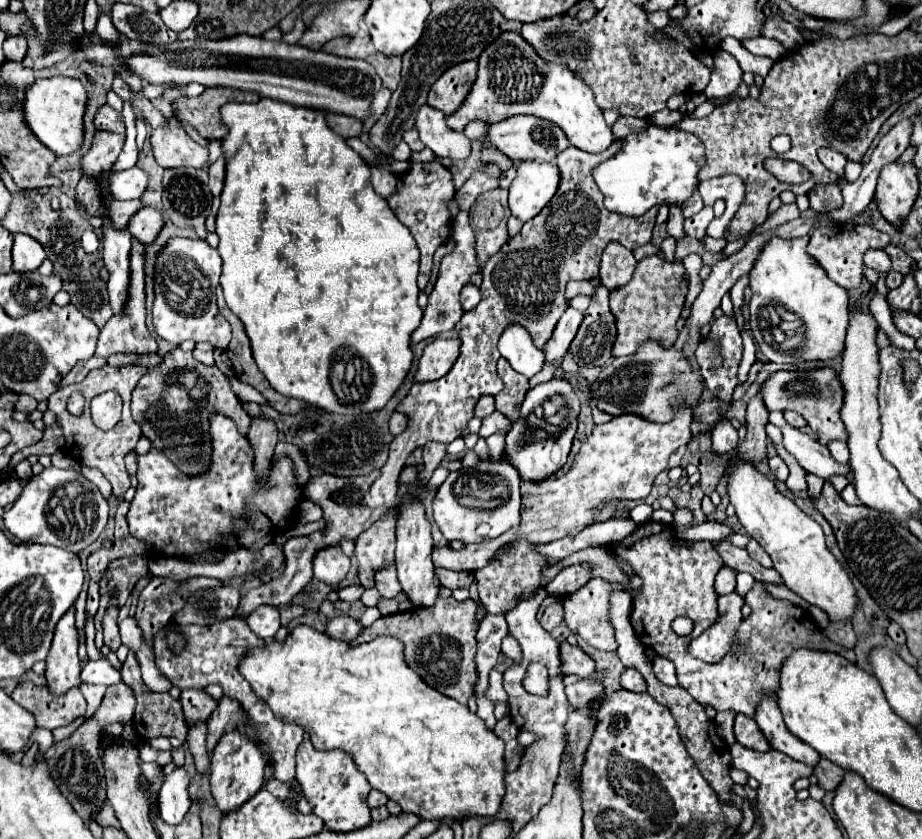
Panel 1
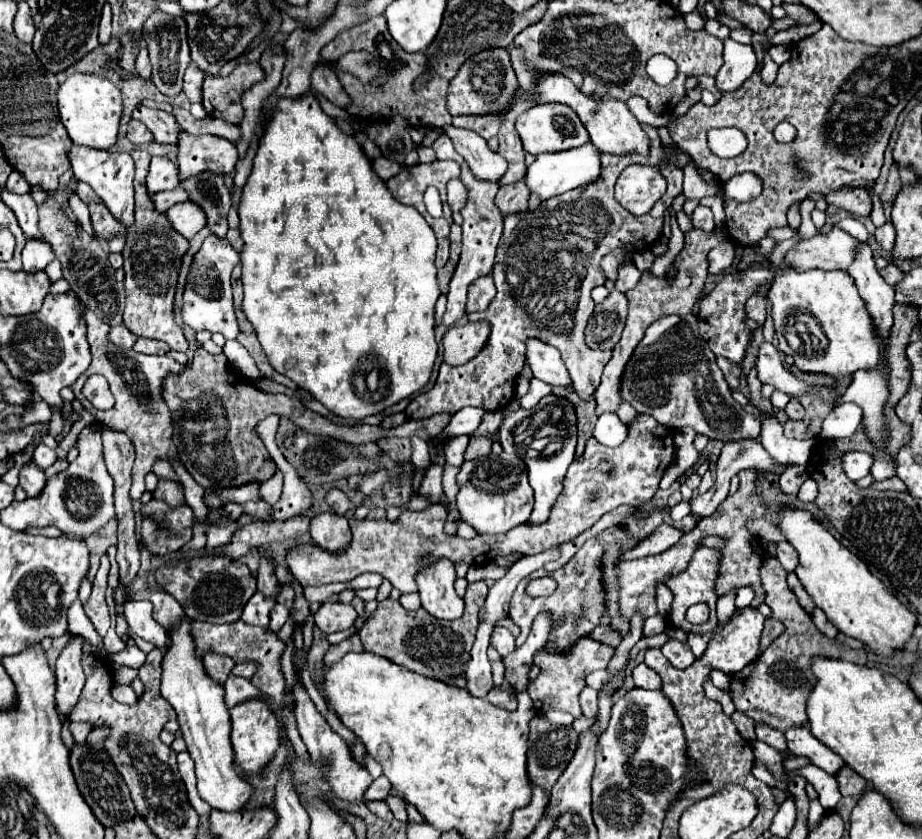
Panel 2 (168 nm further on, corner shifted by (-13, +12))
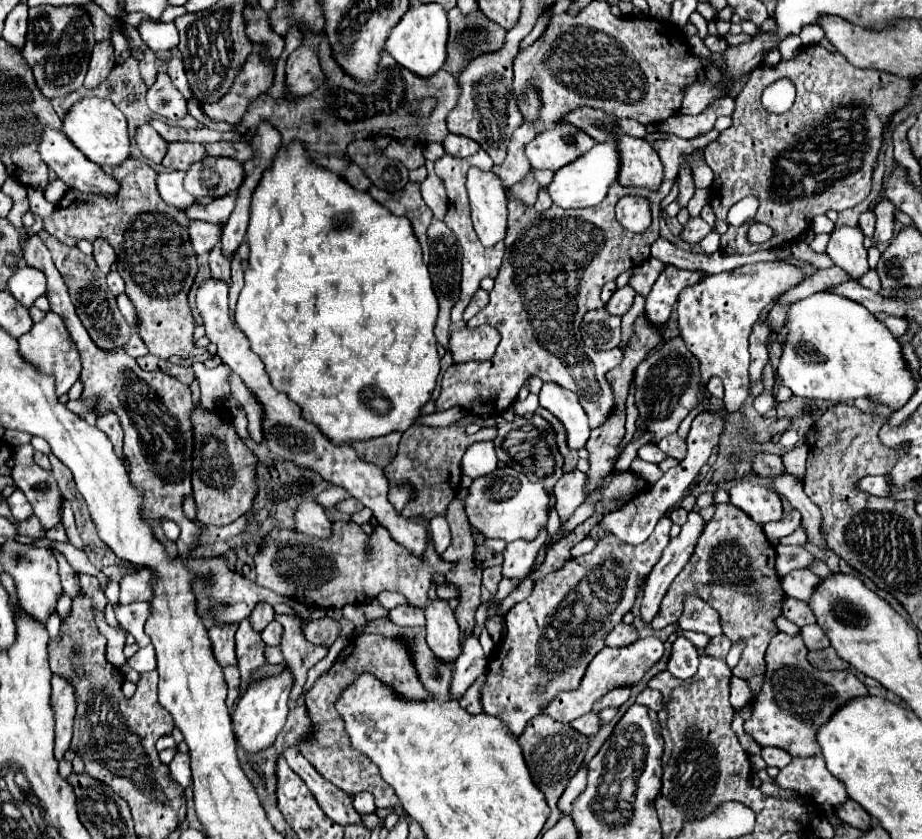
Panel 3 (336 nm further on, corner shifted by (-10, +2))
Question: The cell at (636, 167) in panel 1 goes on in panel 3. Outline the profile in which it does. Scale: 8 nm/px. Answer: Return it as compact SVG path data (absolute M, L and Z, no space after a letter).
M625 195L615 205L617 221L633 233L643 233L651 225L651 207L647 197Z

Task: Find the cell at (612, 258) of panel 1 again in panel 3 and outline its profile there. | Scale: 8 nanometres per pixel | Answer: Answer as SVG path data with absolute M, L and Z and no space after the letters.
M631 285L619 287L605 305L605 309L613 315L625 315L633 305L633 297L635 297L635 289L631 289Z

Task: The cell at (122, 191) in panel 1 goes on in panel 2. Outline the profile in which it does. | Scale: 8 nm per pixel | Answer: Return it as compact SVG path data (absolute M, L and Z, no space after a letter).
M152 157L146 185L148 185L150 193L170 191L170 189L178 187L180 185L178 167L170 159L166 159L166 157Z

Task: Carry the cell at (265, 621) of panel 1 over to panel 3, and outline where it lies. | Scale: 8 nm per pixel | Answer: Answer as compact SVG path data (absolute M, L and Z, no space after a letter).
M271 621L271 623L263 629L263 633L261 633L261 637L263 637L263 641L265 641L267 645L279 645L279 643L281 643L281 635L283 635L283 627L281 627L277 621Z

